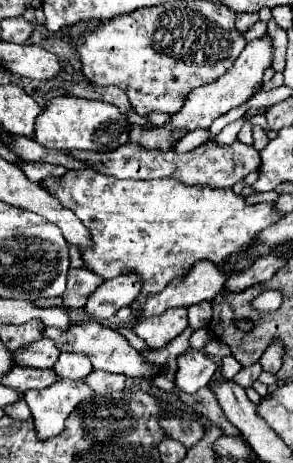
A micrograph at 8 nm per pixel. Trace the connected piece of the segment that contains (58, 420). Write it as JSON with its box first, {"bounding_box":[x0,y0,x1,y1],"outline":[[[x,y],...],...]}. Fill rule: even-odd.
{"bounding_box":[26,380,94,440],"outline":[[[62,380],[42,390],[28,390],[26,404],[34,416],[40,440],[58,436],[64,430],[64,420],[84,400],[92,400],[94,390],[84,380]]]}

